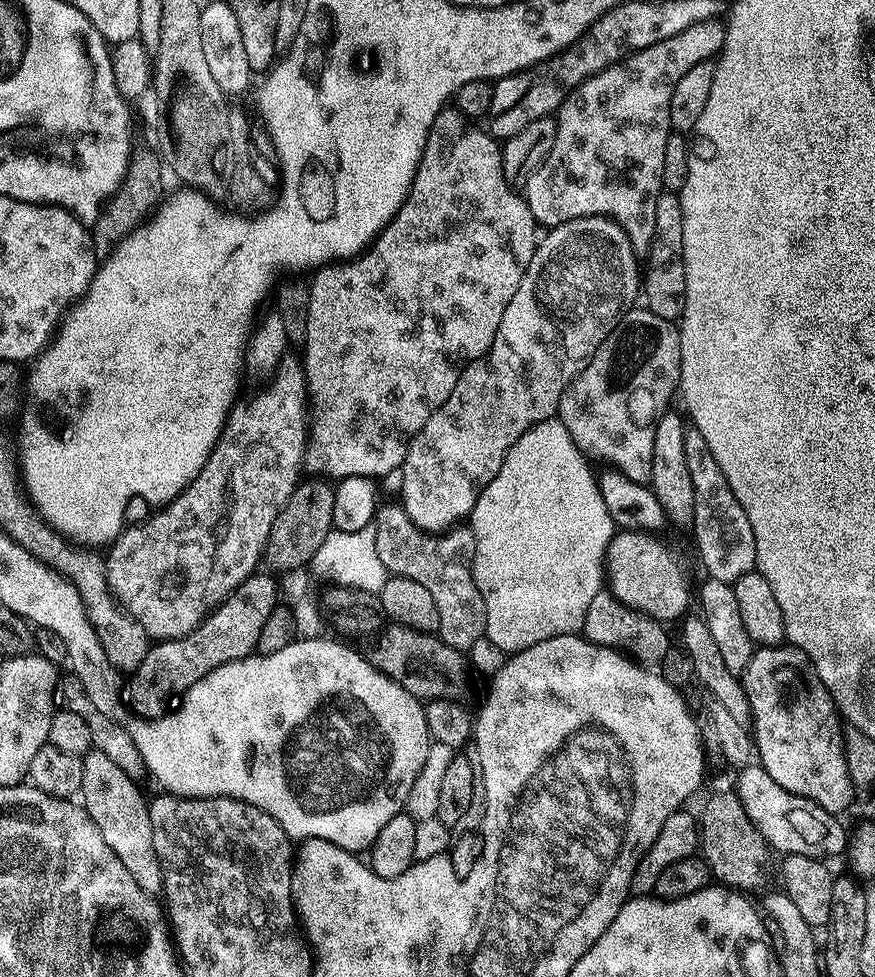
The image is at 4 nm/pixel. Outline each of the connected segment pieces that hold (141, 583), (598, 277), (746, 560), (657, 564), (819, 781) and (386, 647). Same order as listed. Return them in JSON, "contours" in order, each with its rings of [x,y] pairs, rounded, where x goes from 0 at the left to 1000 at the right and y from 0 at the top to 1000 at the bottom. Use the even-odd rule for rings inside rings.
{"contours":[[[[334,362],[326,363],[314,378],[311,390],[306,397],[298,399],[294,405],[288,405],[285,409],[271,408],[261,421],[261,431],[256,433],[256,438],[251,441],[251,446],[247,449],[247,455],[242,458],[242,464],[238,466],[238,471],[231,477],[231,481],[209,502],[195,512],[193,516],[186,517],[175,526],[170,532],[165,532],[161,536],[147,535],[142,544],[128,554],[121,565],[121,580],[123,583],[123,601],[127,602],[129,610],[137,615],[137,621],[145,622],[147,628],[168,645],[170,652],[179,656],[198,655],[208,653],[217,649],[227,639],[233,636],[234,631],[249,621],[269,602],[278,596],[282,590],[289,589],[294,584],[293,576],[298,576],[302,568],[302,561],[309,551],[309,538],[313,538],[313,530],[322,522],[325,515],[331,510],[334,503],[339,495],[344,494],[345,480],[347,479],[347,462],[352,459],[352,444],[354,441],[354,406],[352,404],[352,389],[347,385],[347,374],[342,367],[338,368]]],[[[695,222],[656,223],[646,229],[638,230],[637,233],[630,234],[625,241],[623,246],[621,243],[613,251],[610,264],[606,264],[606,272],[601,276],[597,289],[592,293],[587,305],[583,305],[583,313],[578,313],[578,321],[574,321],[574,330],[569,330],[569,338],[565,342],[565,350],[560,354],[560,358],[549,368],[543,368],[531,375],[519,399],[514,399],[514,407],[510,407],[510,411],[505,411],[505,416],[501,416],[501,420],[496,420],[496,424],[491,424],[491,432],[487,432],[487,436],[482,436],[482,440],[478,440],[478,444],[466,454],[466,464],[459,476],[463,484],[459,499],[455,505],[455,512],[456,515],[461,516],[464,526],[469,526],[469,530],[485,545],[502,547],[525,537],[529,533],[526,532],[529,528],[530,531],[538,529],[551,502],[555,502],[555,497],[560,497],[560,493],[565,493],[565,485],[569,485],[569,481],[574,481],[574,473],[578,469],[583,456],[587,456],[587,452],[599,449],[601,440],[606,440],[606,436],[610,436],[621,430],[632,429],[637,425],[642,403],[649,398],[650,393],[658,388],[658,382],[677,369],[681,359],[687,356],[690,349],[696,347],[699,339],[704,337],[704,332],[715,318],[713,306],[725,302],[726,299],[728,302],[729,296],[733,294],[734,287],[729,281],[729,276],[727,280],[728,259],[722,257],[722,249],[718,247],[717,240]]],[[[792,437],[784,441],[784,477],[789,480],[789,493],[793,493],[793,526],[789,544],[795,552],[795,565],[813,593],[838,599],[848,588],[864,580],[857,530],[853,530],[853,522],[848,522],[843,510],[839,510],[839,502],[834,502],[834,493],[830,493],[830,485],[825,485],[816,465],[811,465],[807,448]]],[[[709,542],[701,548],[693,570],[693,598],[710,616],[755,637],[776,636],[787,625],[786,617],[793,614],[793,602],[786,599],[786,590],[776,571],[763,562],[761,554],[741,542]]],[[[903,658],[880,659],[863,664],[848,690],[853,714],[858,729],[857,748],[864,758],[864,772],[869,785],[894,805],[922,819],[930,819],[939,829],[961,833],[975,826],[971,788],[967,784],[965,771],[965,745],[955,721],[923,678],[923,671],[915,663]]],[[[445,638],[429,648],[427,654],[430,656],[426,659],[414,663],[416,675],[422,676],[437,690],[455,698],[459,706],[473,710],[475,716],[526,716],[529,713],[529,708],[535,704],[537,689],[531,668],[510,661],[502,650]]]]}

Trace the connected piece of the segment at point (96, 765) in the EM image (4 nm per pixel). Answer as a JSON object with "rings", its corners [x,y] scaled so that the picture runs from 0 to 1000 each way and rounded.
{"rings":[[[102,768],[95,775],[94,805],[90,814],[96,815],[94,826],[112,845],[117,858],[121,858],[121,866],[135,874],[139,886],[149,890],[149,899],[158,905],[163,913],[178,915],[187,908],[185,890],[181,882],[181,874],[176,874],[176,854],[171,850],[170,820],[165,819],[154,797],[151,797],[121,772]]]}

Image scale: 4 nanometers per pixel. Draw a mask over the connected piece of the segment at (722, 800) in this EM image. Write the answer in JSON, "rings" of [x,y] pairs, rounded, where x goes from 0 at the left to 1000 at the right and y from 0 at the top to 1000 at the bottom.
{"rings":[[[840,810],[823,811],[805,823],[805,832],[799,832],[800,867],[802,878],[809,883],[815,902],[829,909],[840,909],[843,913],[861,915],[878,905],[878,896],[885,893],[883,869],[878,867],[871,854],[857,841],[857,833]]]}

